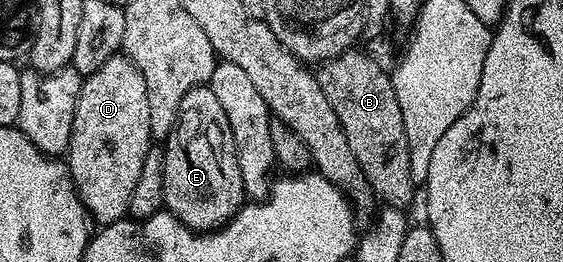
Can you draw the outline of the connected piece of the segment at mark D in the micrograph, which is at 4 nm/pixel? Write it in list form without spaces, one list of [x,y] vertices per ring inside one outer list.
[[[126,55],[106,59],[103,67],[98,67],[98,71],[84,78],[84,86],[74,107],[74,131],[70,135],[66,154],[66,164],[72,181],[76,184],[76,194],[88,209],[89,218],[95,224],[97,221],[97,226],[103,227],[125,220],[130,207],[130,195],[134,195],[138,175],[142,175],[142,163],[153,145],[150,99],[146,91],[146,79],[142,79],[142,71],[138,71],[138,67]]]

